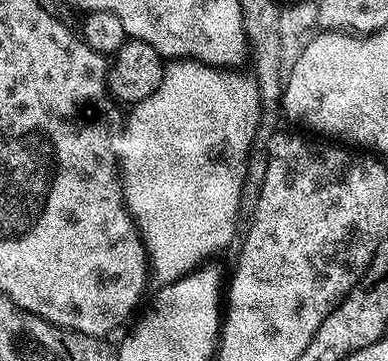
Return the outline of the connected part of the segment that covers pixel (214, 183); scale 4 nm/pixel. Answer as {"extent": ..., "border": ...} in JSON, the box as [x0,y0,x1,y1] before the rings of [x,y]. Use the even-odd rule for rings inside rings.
{"extent":[114,58,262,285],"border":[[[178,58],[167,63],[162,69],[162,81],[160,86],[148,98],[144,98],[139,104],[129,109],[130,117],[122,128],[122,133],[117,133],[114,142],[114,154],[116,168],[120,173],[122,186],[122,199],[126,202],[126,211],[134,220],[134,226],[138,229],[138,235],[142,237],[142,245],[146,248],[146,259],[149,271],[159,281],[159,285],[170,284],[182,276],[187,276],[205,265],[209,256],[221,253],[232,242],[232,238],[238,232],[238,207],[242,201],[242,189],[247,187],[246,159],[251,159],[253,136],[259,126],[259,116],[262,112],[258,101],[257,87],[246,84],[238,84],[230,70],[219,70],[197,58]]]}

